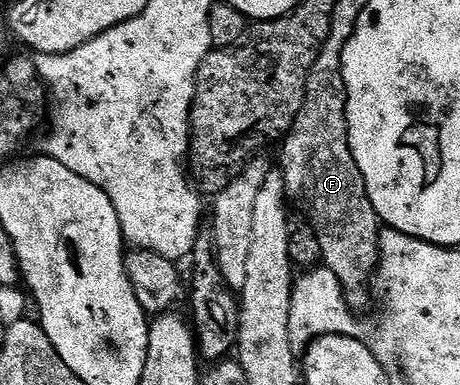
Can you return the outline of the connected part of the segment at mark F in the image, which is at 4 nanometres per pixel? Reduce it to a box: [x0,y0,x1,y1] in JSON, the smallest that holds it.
[282,18,381,309]

